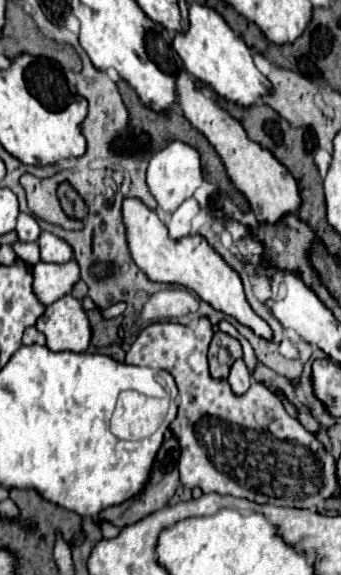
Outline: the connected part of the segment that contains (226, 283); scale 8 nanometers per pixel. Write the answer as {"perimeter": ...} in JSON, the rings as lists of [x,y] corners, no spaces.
{"perimeter":[[[124,198],[122,200],[122,220],[126,226],[126,240],[128,240],[128,252],[136,266],[154,282],[168,282],[168,284],[180,284],[188,290],[194,290],[204,302],[208,302],[212,308],[236,318],[240,324],[250,326],[258,336],[270,340],[272,330],[270,326],[250,308],[244,290],[242,280],[238,272],[234,272],[224,258],[206,242],[204,236],[184,236],[180,240],[172,240],[168,236],[168,228],[158,218],[154,210],[150,210],[140,198]]]}

